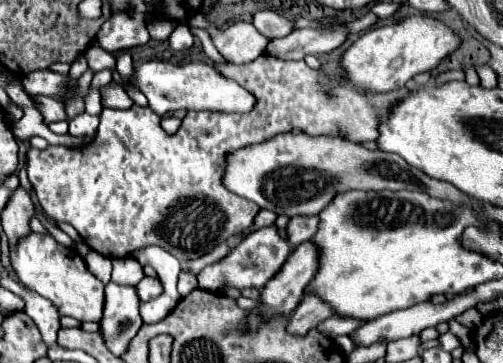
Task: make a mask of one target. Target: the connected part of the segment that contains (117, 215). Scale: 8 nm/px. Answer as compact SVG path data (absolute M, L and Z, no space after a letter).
M261 54L259 58L255 58L253 62L249 64L229 64L229 62L223 62L223 64L213 64L215 70L219 74L223 74L225 78L231 78L235 82L239 82L245 90L249 90L253 96L255 96L255 106L251 112L245 112L245 114L233 114L233 112L195 112L195 110L189 111L182 120L181 126L173 136L167 134L161 124L159 124L159 116L153 114L151 108L141 108L141 106L131 106L129 110L113 110L113 108L105 108L101 112L101 124L99 124L99 130L93 138L93 142L89 146L83 146L83 148L63 148L60 145L48 145L47 150L39 150L37 148L29 148L27 152L27 174L29 174L29 182L33 186L33 192L41 204L41 208L45 210L47 216L51 216L53 220L59 220L59 222L69 222L73 224L73 228L79 232L79 236L99 254L107 256L107 258L117 258L117 256L131 256L135 250L139 248L145 248L145 246L161 246L165 248L169 254L173 254L179 262L189 262L189 260L195 260L207 252L211 252L217 244L225 242L227 238L235 236L235 234L241 234L241 232L247 232L251 226L253 226L253 220L259 212L259 206L255 202L249 202L233 192L229 192L225 186L223 186L223 174L225 174L225 158L227 154L231 152L237 152L241 150L243 146L253 146L253 144L259 144L259 142L265 142L265 140L271 140L275 138L277 134L285 134L285 132L293 132L293 130L299 130L299 132L305 132L305 134L311 134L311 136L319 136L319 134L327 134L327 136L339 136L339 138L345 138L345 140L353 140L353 142L365 142L365 140L377 140L377 116L383 116L389 112L389 106L393 106L393 102L397 98L403 98L407 92L397 90L397 92L389 92L389 98L383 98L383 94L377 94L377 96L371 96L371 100L367 100L367 96L359 96L355 94L353 90L333 90L335 94L329 96L327 94L327 86L325 86L325 78L317 72L317 70L311 70L303 60L281 60L281 58L275 58L275 56L267 56L267 54Z

